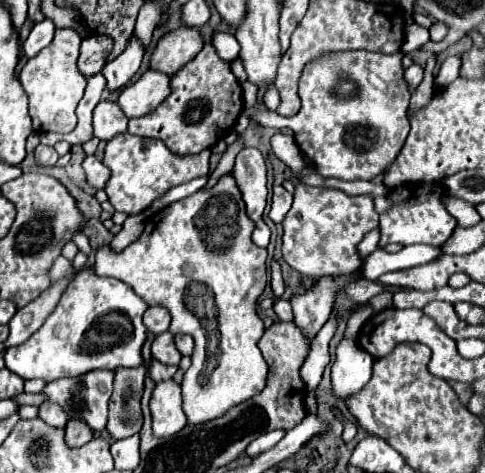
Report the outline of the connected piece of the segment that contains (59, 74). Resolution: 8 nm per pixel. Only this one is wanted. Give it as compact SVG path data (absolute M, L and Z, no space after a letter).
M57 29L53 43L45 47L39 55L27 61L23 67L19 81L29 97L29 115L33 119L33 129L37 133L71 133L77 125L77 103L83 97L85 91L85 75L77 69L79 59L79 45L81 37L73 29Z

